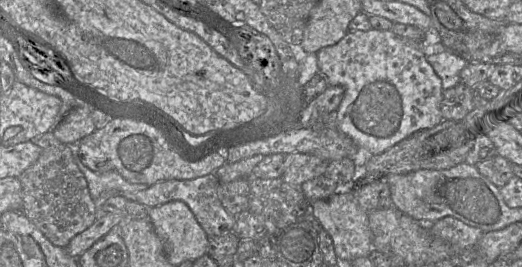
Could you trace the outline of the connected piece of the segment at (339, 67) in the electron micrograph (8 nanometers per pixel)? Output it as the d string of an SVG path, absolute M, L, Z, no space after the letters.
M370 29L368 31L348 31L346 35L336 44L332 46L327 46L320 49L317 53L317 65L318 70L322 73L327 79L329 86L341 86L344 88L343 99L336 110L336 121L335 127L348 136L354 144L364 153L368 155L377 155L380 154L400 141L406 139L413 133L430 129L438 125L443 121L441 114L441 101L443 98L443 88L441 79L435 73L433 67L427 61L426 55L415 47L413 40L401 38L394 34L391 30L389 31L379 31L375 29Z

